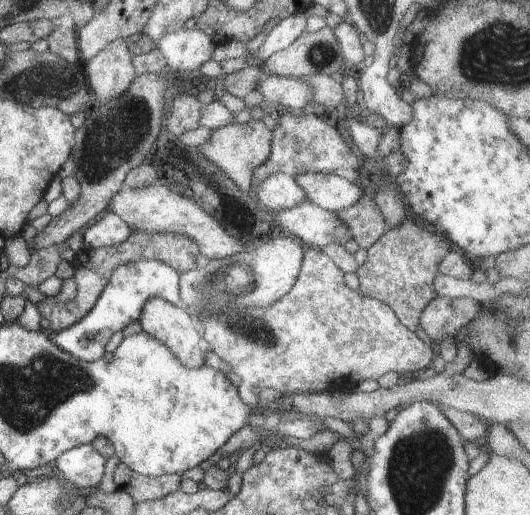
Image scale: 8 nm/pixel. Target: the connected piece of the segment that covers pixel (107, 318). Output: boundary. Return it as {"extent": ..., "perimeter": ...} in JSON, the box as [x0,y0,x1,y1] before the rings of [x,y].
{"extent":[50,259,181,361],"perimeter":[[[148,259],[119,266],[99,296],[95,307],[74,326],[51,334],[50,340],[60,350],[79,361],[99,361],[106,352],[109,340],[135,320],[140,320],[143,306],[152,297],[160,297],[170,304],[181,306],[179,274],[163,262]]]}

